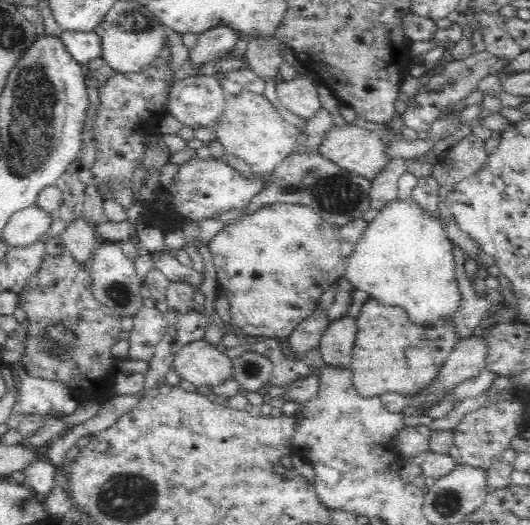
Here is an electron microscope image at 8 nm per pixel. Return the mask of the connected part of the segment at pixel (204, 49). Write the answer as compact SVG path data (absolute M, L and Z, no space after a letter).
M219 23L217 26L204 30L197 37L197 45L189 51L193 62L202 62L202 60L210 60L214 54L218 54L220 50L232 48L237 40L244 35L245 32L228 23Z

